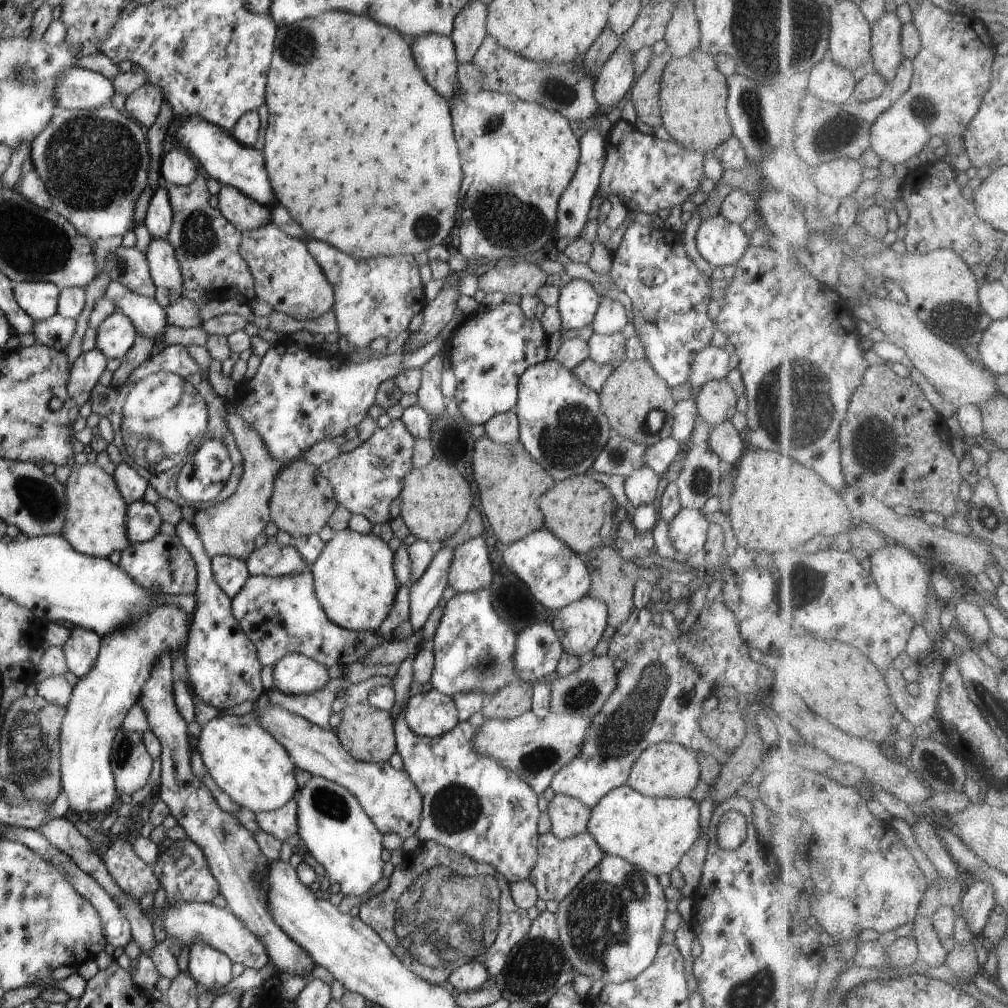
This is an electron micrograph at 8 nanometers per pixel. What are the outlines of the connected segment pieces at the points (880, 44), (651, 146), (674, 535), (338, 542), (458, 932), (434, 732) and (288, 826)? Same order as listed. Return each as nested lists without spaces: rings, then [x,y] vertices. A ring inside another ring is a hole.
[[[888,12],[873,24],[873,55],[875,64],[871,71],[876,71],[892,84],[906,60],[902,48],[904,22],[895,12]]]
[[[620,118],[612,124],[607,137],[599,190],[602,199],[615,194],[628,211],[654,214],[680,206],[700,189],[705,154],[689,151],[671,138],[658,139],[641,133],[637,127]]]
[[[682,507],[668,525],[668,534],[677,552],[693,558],[706,544],[708,524],[702,511]]]
[[[344,529],[335,531],[333,537],[325,542],[318,558],[308,566],[314,579],[315,595],[330,622],[349,631],[379,630],[394,604],[399,582],[394,572],[394,555],[388,543],[374,533],[360,533]]]
[[[433,840],[421,841],[419,847],[414,851],[406,852],[404,860],[394,867],[391,874],[391,881],[388,888],[383,892],[375,895],[373,898],[366,900],[360,906],[358,918],[362,919],[372,930],[378,933],[378,936],[392,949],[392,952],[414,973],[420,978],[426,979],[428,982],[439,984],[446,982],[449,974],[463,963],[477,960],[482,966],[488,970],[492,978],[496,976],[501,968],[506,964],[509,952],[512,947],[520,942],[520,939],[527,933],[531,926],[531,920],[528,919],[527,910],[521,909],[511,897],[509,882],[500,874],[492,865],[479,863],[467,854],[456,852],[451,848],[438,844]]]
[[[436,689],[411,696],[405,708],[407,725],[420,737],[439,737],[459,723],[451,696]]]
[[[292,797],[284,806],[273,811],[257,812],[255,819],[260,831],[282,842],[288,841],[298,828],[296,799]]]

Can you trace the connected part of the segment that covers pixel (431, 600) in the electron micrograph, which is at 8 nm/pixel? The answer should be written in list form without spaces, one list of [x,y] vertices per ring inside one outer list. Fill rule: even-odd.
[[[442,547],[435,552],[426,572],[409,586],[409,618],[413,633],[426,624],[432,610],[443,603],[443,590],[449,586],[447,574],[454,556],[454,548]]]

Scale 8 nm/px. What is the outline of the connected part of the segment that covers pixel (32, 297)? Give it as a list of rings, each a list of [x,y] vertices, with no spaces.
[[[22,281],[13,285],[13,296],[18,306],[35,321],[57,313],[60,291],[54,283],[46,281]]]

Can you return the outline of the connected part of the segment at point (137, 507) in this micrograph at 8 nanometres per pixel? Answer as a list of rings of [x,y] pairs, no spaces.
[[[143,499],[127,506],[126,534],[130,543],[149,541],[160,532],[163,518],[158,509]]]

